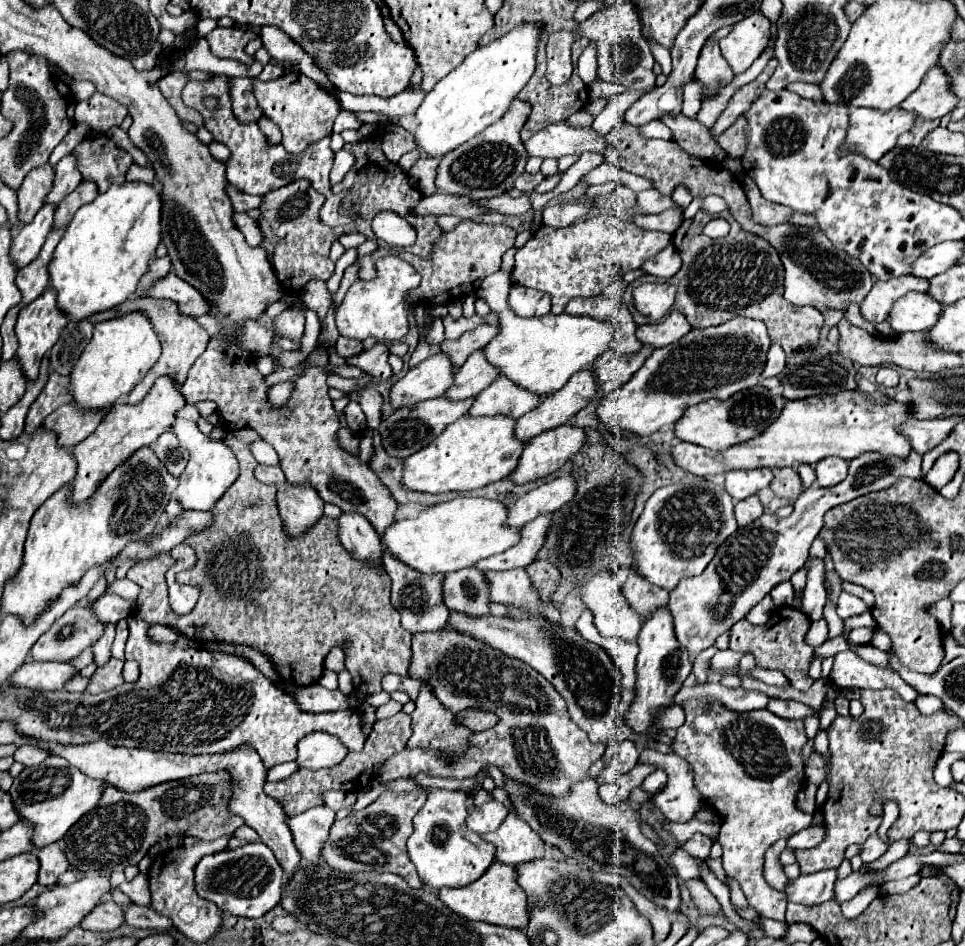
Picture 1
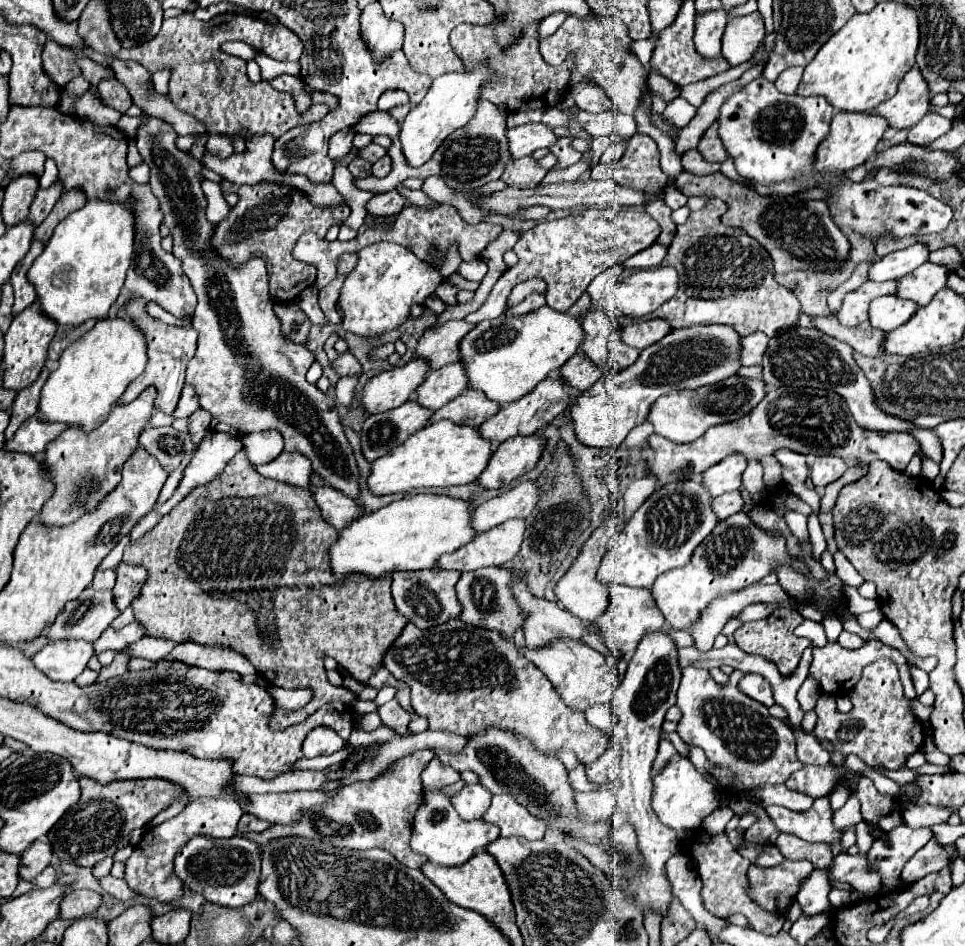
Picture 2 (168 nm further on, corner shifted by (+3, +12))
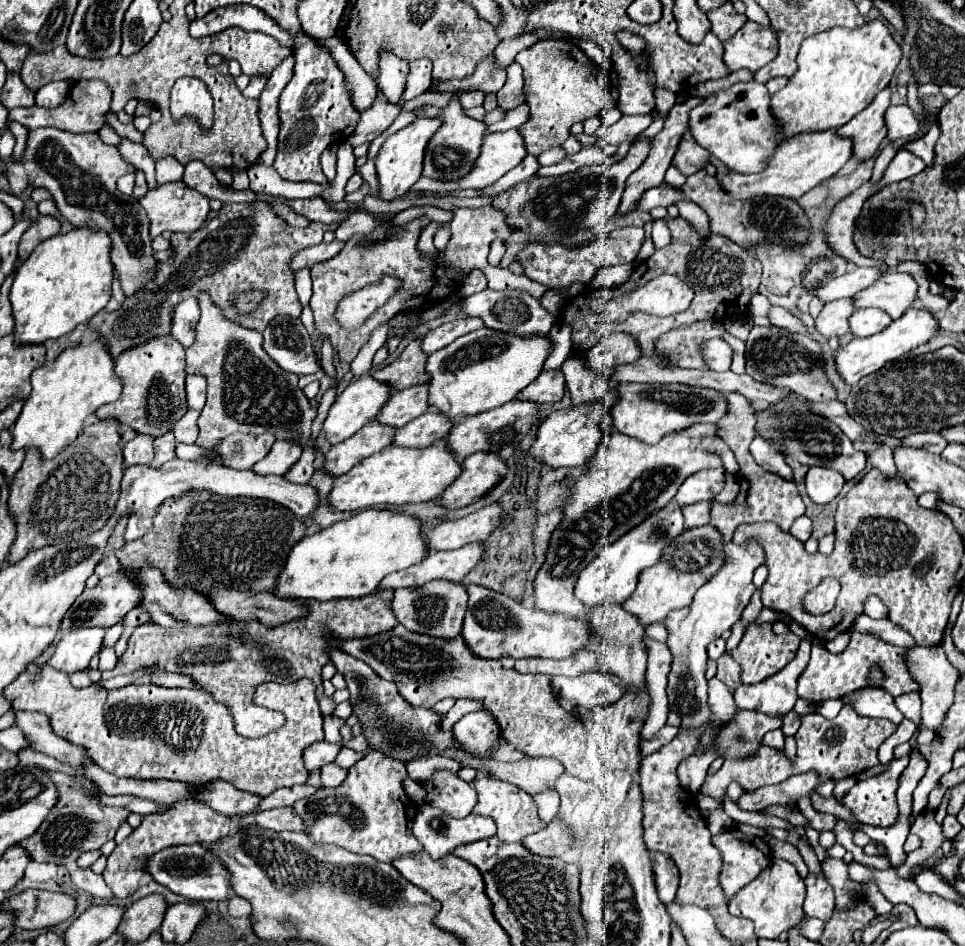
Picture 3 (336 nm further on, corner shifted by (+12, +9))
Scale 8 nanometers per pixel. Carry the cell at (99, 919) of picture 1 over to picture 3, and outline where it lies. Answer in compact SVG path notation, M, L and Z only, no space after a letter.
M27 889L5 901L3 909L15 909L17 927L21 929L49 929L73 917L77 899L67 893Z

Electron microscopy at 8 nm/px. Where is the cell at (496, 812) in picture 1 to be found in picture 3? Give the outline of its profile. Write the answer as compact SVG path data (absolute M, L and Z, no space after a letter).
M437 771L429 781L423 783L427 789L427 803L443 809L455 819L467 817L477 805L477 791L461 781L455 773Z

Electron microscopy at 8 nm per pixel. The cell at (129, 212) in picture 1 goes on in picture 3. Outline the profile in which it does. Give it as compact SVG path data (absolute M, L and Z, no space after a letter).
M75 227L65 235L45 239L17 269L9 299L15 317L17 343L43 343L71 333L79 323L87 323L111 299L113 285L111 237L107 231Z

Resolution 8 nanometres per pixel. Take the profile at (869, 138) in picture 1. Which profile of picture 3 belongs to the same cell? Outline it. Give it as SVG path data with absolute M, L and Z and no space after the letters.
M837 129L801 133L783 141L777 147L777 153L773 155L765 171L757 175L729 173L719 183L725 191L731 191L731 195L735 195L737 199L749 199L751 195L781 195L781 197L799 199L809 189L817 187L825 179L831 179L851 159L853 155L851 147L853 147L853 139L837 135Z

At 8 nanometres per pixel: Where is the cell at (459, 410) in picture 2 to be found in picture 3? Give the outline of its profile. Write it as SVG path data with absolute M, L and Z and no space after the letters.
M427 411L405 427L397 429L393 443L399 447L427 447L435 439L445 439L451 427L453 421L447 419L447 415L443 415L441 411Z

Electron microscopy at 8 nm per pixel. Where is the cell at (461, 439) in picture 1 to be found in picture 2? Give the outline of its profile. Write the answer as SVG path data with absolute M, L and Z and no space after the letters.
M440 420L436 424L424 426L406 442L392 448L392 452L374 460L366 484L374 496L408 494L422 488L448 488L458 484L470 484L488 466L490 456L492 442L480 438L478 428Z

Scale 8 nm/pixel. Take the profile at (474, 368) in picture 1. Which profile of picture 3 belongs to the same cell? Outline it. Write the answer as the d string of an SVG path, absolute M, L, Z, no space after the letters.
M429 383L407 387L403 391L395 391L385 407L379 411L377 419L381 423L403 427L415 417L423 415L429 409Z

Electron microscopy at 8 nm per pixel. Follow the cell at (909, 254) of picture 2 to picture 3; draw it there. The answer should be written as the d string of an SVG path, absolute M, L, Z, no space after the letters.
M855 267L849 269L845 275L827 281L817 289L817 297L821 297L825 303L843 299L843 297L853 297L859 291L871 287L879 277L883 277L885 271L879 267Z

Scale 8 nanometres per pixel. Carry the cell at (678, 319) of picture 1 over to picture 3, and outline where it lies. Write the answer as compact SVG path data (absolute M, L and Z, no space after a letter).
M611 333L605 335L595 347L587 351L587 363L601 371L607 379L613 375L613 369L621 363L631 363L641 357L641 347L635 335L631 333Z

